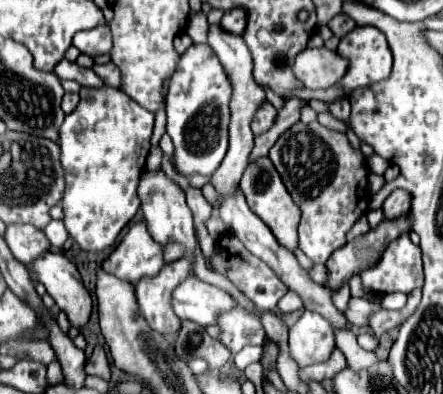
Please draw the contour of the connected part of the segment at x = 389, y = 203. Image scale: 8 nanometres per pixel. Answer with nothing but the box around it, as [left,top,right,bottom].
[382,190,412,220]

